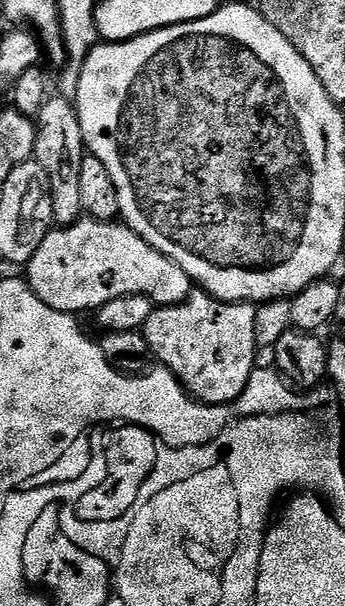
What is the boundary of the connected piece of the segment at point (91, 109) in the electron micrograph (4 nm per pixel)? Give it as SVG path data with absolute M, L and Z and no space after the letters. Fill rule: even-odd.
M158 28L154 32L145 32L144 35L137 36L135 40L99 42L87 54L86 60L82 63L84 74L76 76L76 84L78 84L76 105L85 147L88 149L89 155L104 162L104 170L110 172L112 182L116 186L118 211L123 221L127 218L136 218L132 214L136 214L140 210L140 194L138 194L138 190L132 188L136 182L126 174L126 170L122 166L122 158L118 154L118 144L116 144L118 114L122 114L122 106L126 102L126 90L128 90L130 82L134 80L140 66L148 60L148 56L152 56L160 48L160 44L166 44L184 34L188 34L188 32L173 32L171 28Z

